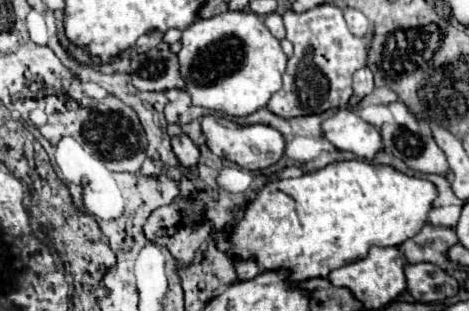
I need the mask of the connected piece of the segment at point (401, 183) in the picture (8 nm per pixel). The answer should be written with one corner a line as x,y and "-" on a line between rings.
335,161
319,171
305,173
289,179
289,193
279,189
277,181
269,181
259,195
247,205
239,227
223,239
223,251
231,251
241,259
255,257
259,267
289,269
293,281
305,281
311,277
327,277
333,269
347,263
365,259
371,247
401,245
415,237
427,223
427,215
437,199
437,187
429,179
409,177
389,165
373,165
369,161

